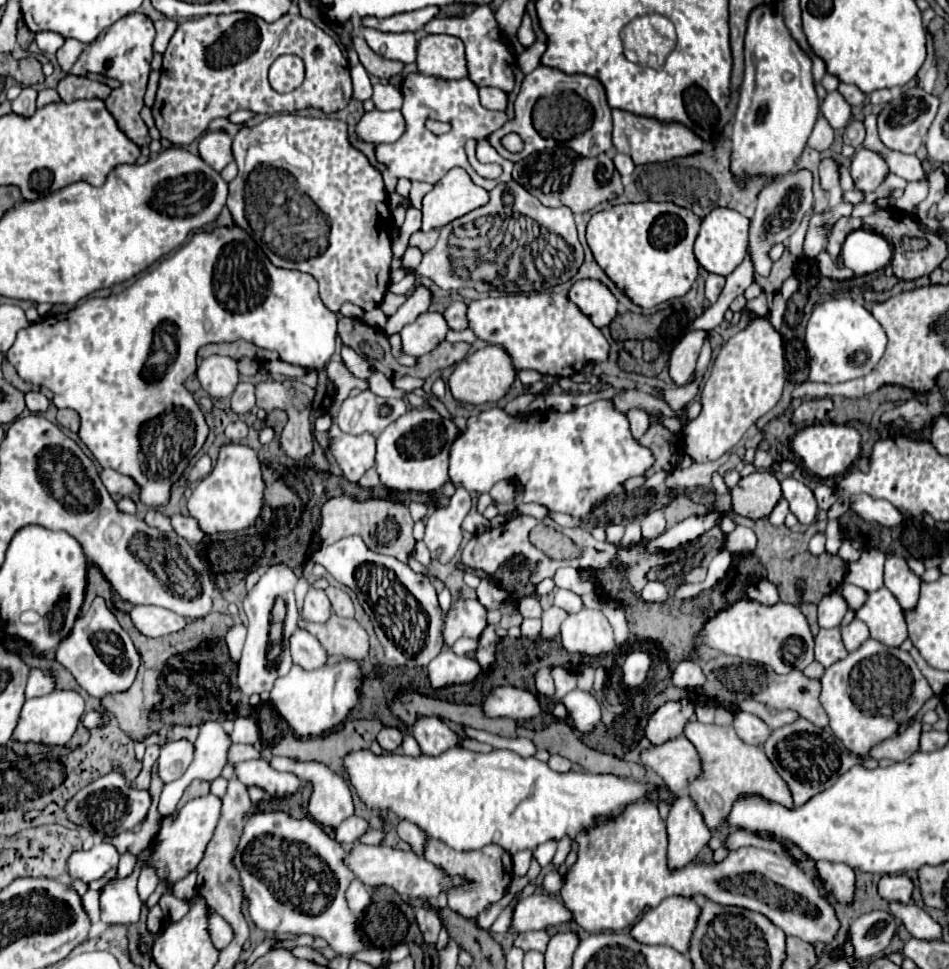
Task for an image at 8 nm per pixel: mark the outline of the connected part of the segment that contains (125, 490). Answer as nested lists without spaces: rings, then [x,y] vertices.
[[[103,469],[101,473],[103,473],[101,475],[103,485],[107,487],[107,491],[111,495],[117,495],[119,493],[121,497],[129,497],[137,489],[135,481],[131,481],[131,477],[127,477],[127,475],[121,475],[121,473],[113,471],[113,469]]]

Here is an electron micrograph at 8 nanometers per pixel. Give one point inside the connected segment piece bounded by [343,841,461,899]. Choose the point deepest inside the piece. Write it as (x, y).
(411, 876)

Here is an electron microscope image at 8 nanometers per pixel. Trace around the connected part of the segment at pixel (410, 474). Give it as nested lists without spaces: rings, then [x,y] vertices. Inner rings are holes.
[[[409,409],[377,435],[375,469],[381,483],[397,491],[437,491],[445,481],[449,481],[449,445],[455,441],[457,431],[459,429],[449,419],[443,419],[433,409]]]

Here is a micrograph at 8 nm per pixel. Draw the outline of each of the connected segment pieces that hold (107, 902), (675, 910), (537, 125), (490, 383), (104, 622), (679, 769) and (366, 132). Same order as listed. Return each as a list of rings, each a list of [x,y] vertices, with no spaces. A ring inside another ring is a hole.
[[[145,849],[137,857],[133,875],[125,879],[115,879],[103,885],[101,889],[101,921],[103,923],[129,927],[131,923],[139,921],[143,901],[137,895],[137,877],[141,873],[141,867],[147,855],[149,855],[149,849]]]
[[[667,897],[657,907],[647,909],[639,917],[639,921],[635,921],[635,925],[631,925],[629,935],[639,943],[667,945],[667,947],[673,947],[679,953],[687,953],[697,917],[699,917],[699,905],[693,899],[689,899],[689,897]]]
[[[539,65],[535,71],[523,77],[517,99],[513,101],[513,119],[487,137],[503,159],[519,161],[531,153],[543,151],[549,145],[567,145],[581,157],[597,157],[611,149],[611,107],[609,107],[603,85],[589,75],[565,75],[559,69]],[[507,133],[519,133],[525,149],[517,155],[507,153],[499,139]]]
[[[487,345],[483,349],[477,349],[475,353],[467,355],[461,363],[457,363],[455,371],[449,377],[449,389],[455,399],[471,403],[471,405],[495,403],[509,393],[515,377],[517,377],[517,369],[511,361],[511,355],[503,347]]]
[[[95,597],[91,609],[75,621],[71,635],[61,641],[57,649],[57,661],[71,671],[71,675],[89,695],[101,699],[107,693],[129,689],[141,659],[133,647],[133,641],[123,631],[113,611],[105,605],[105,599]]]
[[[683,735],[665,741],[663,745],[641,749],[639,759],[645,767],[653,769],[677,795],[685,793],[687,783],[701,773],[699,755],[691,741],[687,741]]]
[[[367,111],[355,125],[357,139],[365,143],[393,143],[405,131],[401,111]]]

